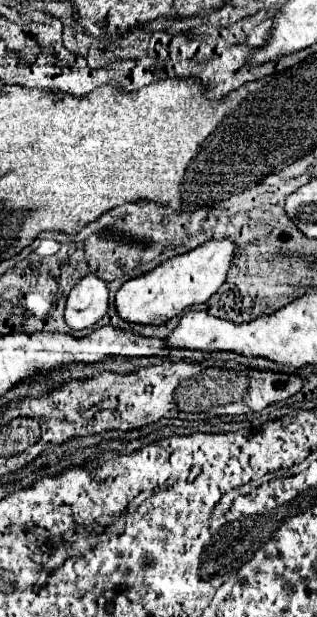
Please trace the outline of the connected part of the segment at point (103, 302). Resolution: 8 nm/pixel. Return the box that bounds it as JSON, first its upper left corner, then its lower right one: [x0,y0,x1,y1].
[64,275,108,329]

